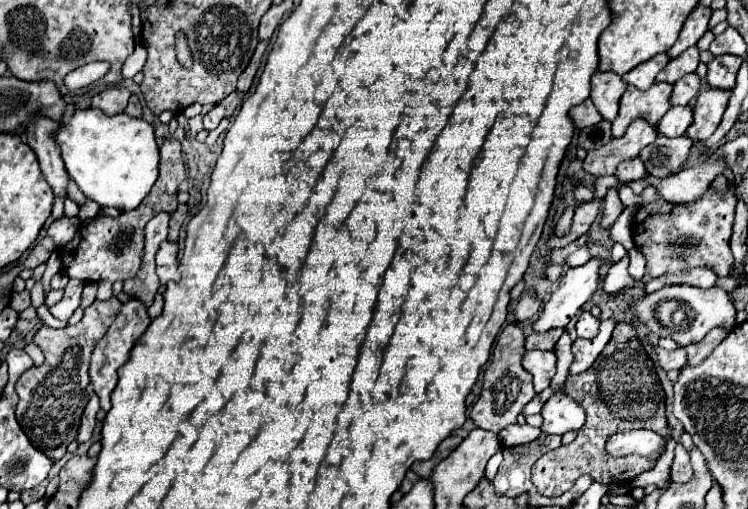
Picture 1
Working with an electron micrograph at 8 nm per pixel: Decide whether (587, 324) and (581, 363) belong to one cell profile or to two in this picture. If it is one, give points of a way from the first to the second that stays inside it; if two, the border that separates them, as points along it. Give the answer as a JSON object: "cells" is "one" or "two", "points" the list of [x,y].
{"cells":"two","points":[[578,338],[593,339],[598,334],[599,326],[602,319]]}

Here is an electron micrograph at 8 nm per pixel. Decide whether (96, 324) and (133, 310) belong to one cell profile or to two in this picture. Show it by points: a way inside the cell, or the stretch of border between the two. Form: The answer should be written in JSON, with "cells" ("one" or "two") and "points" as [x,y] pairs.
{"cells":"two","points":[[90,382],[89,366],[92,351],[96,343],[106,334],[118,313],[120,313],[123,304]]}

